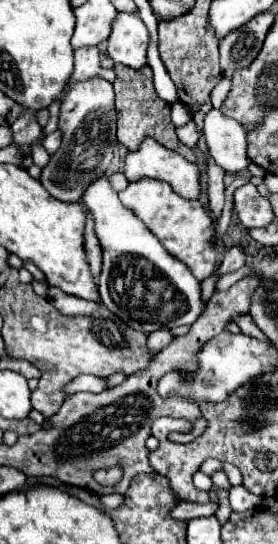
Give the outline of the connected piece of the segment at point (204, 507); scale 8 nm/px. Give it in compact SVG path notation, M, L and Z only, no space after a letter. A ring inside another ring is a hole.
M181 501L173 509L173 519L191 521L195 517L209 517L209 515L215 515L217 509L219 509L217 501L209 501L209 503L185 503L185 501Z

